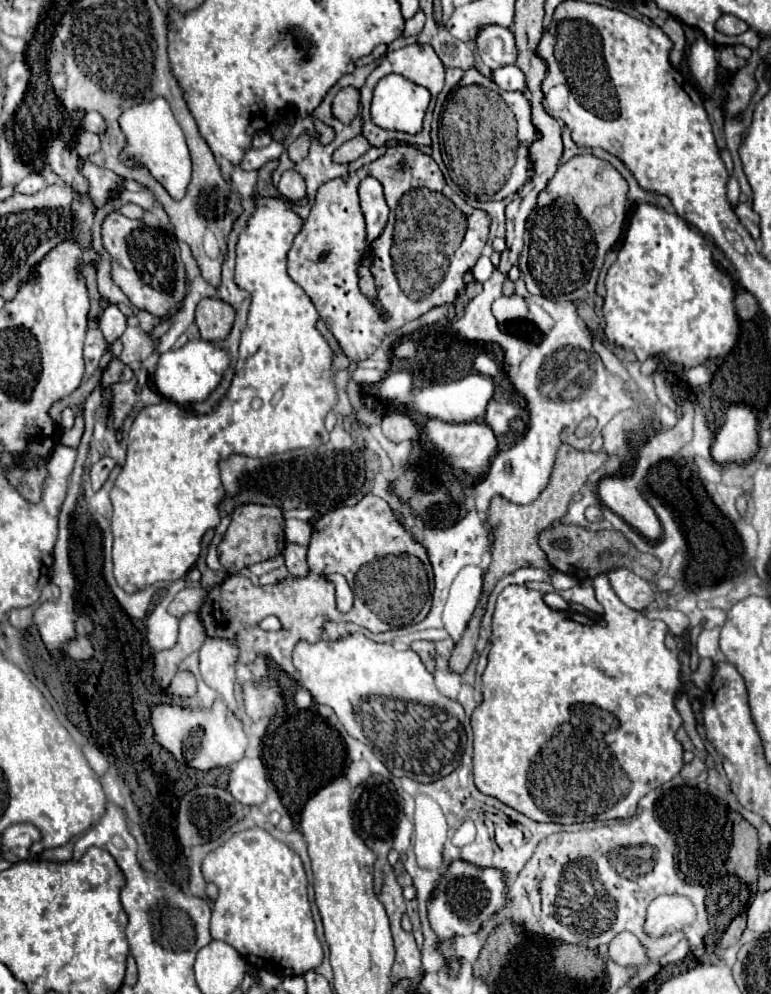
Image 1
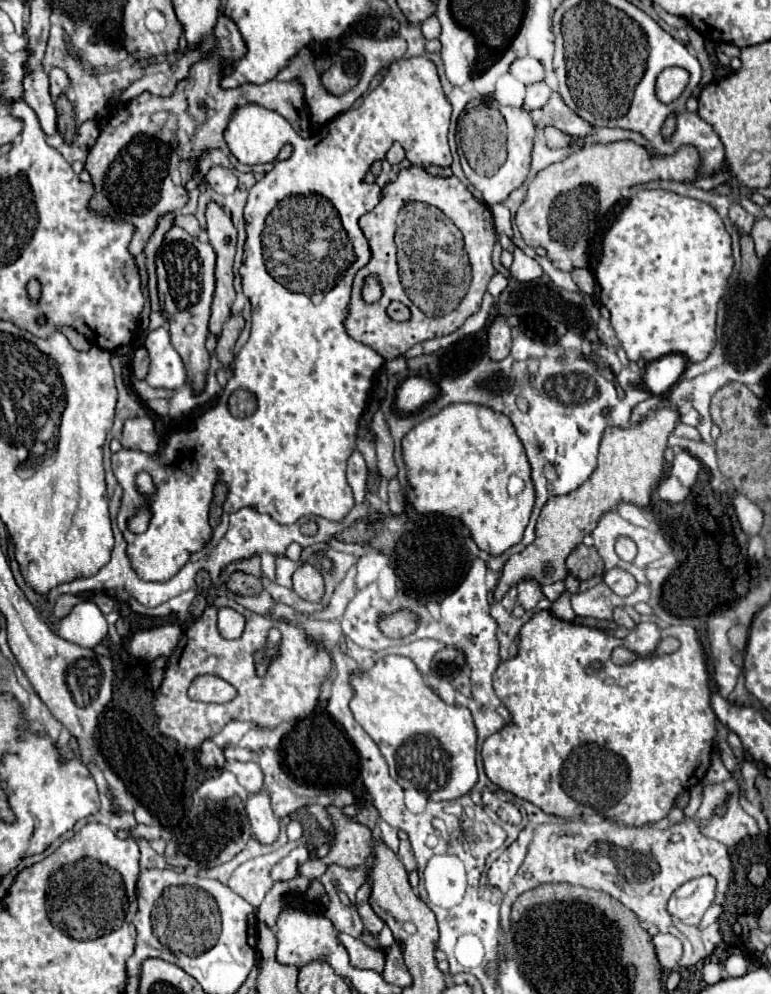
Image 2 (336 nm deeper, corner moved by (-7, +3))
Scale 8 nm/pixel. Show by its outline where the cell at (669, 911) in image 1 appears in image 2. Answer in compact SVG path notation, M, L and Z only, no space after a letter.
M701 876L685 882L681 888L673 892L667 904L667 912L685 924L699 924L705 910L713 904L713 898L715 898L715 878Z

